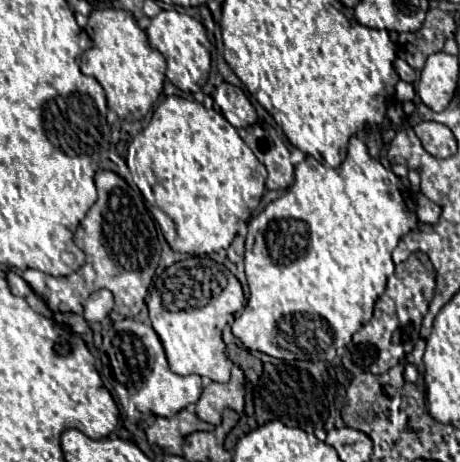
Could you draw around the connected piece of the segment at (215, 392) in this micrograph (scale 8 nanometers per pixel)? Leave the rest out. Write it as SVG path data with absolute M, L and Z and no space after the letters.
M233 365L229 383L211 383L203 389L199 401L195 403L195 413L199 419L219 425L221 423L221 411L223 409L235 409L237 413L243 413L243 389L245 375L239 367Z

